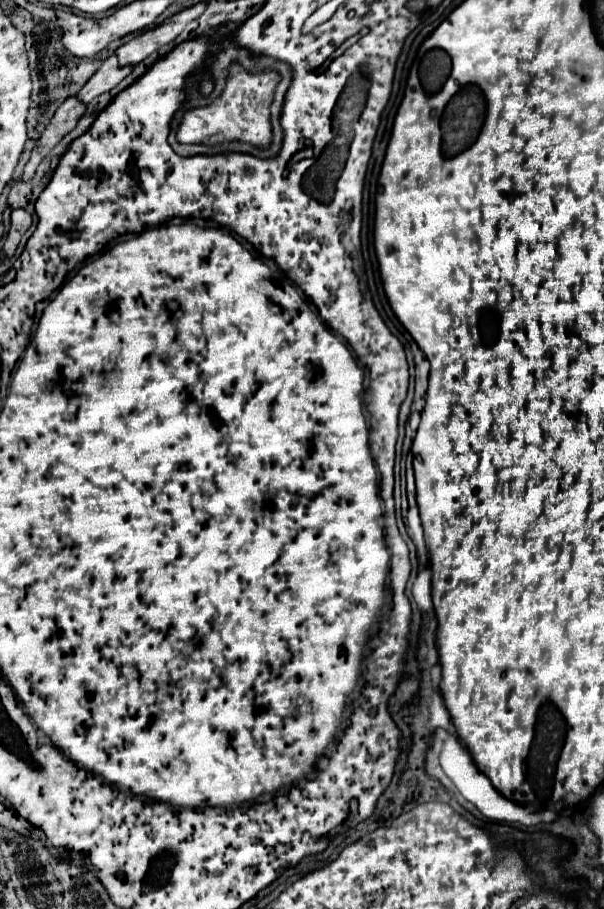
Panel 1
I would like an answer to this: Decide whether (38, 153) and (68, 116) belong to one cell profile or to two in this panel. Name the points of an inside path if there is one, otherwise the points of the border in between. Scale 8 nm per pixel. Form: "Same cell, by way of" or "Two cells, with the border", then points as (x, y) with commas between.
Same cell, by way of (54, 133)

